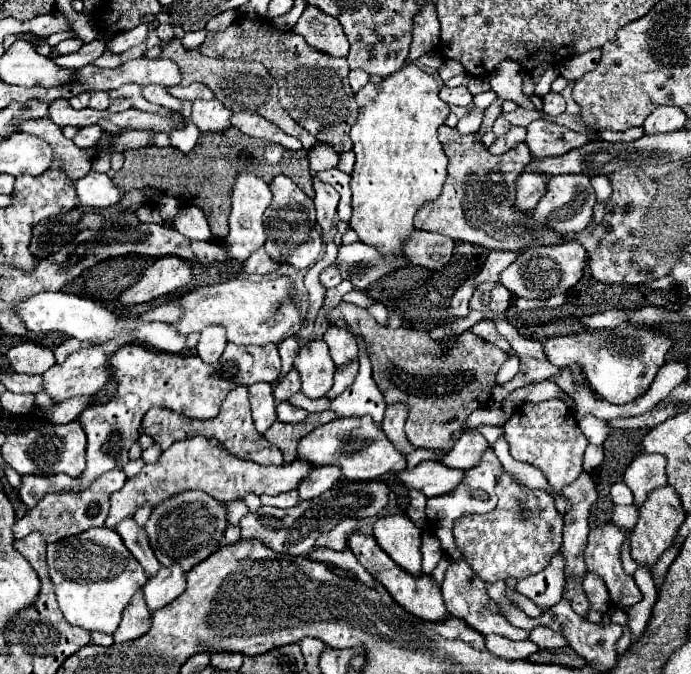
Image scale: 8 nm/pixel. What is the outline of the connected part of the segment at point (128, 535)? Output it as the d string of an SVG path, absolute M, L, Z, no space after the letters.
M128 518L128 520L122 520L120 524L116 524L114 530L120 534L120 538L128 546L128 550L138 558L142 568L148 570L148 576L154 576L154 572L160 568L160 564L158 564L156 556L152 554L144 528L140 528L132 518Z

